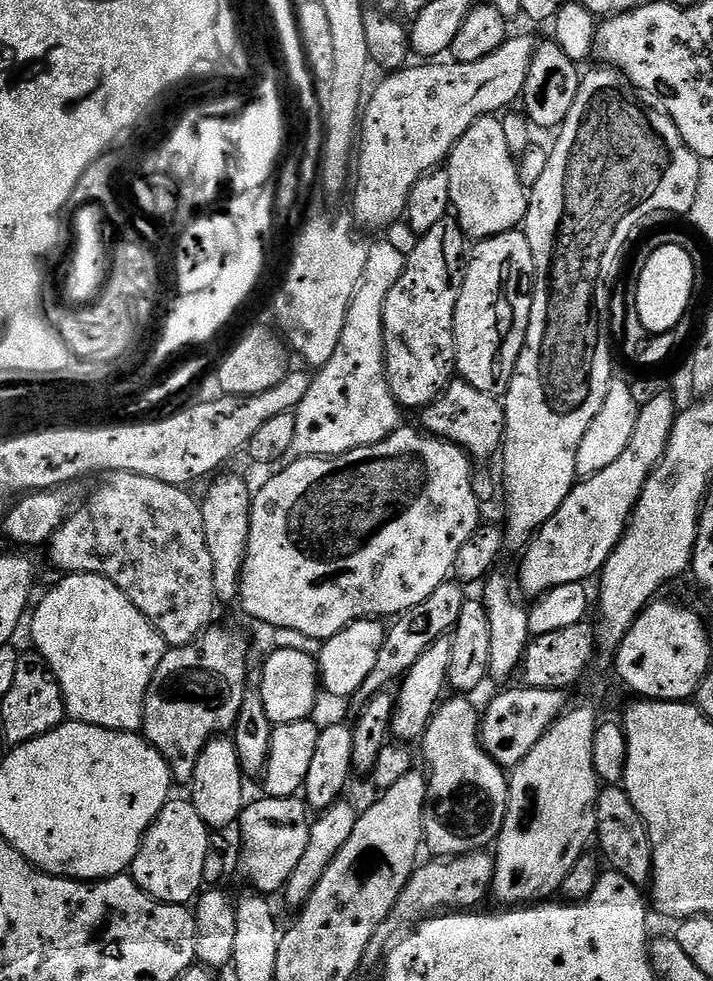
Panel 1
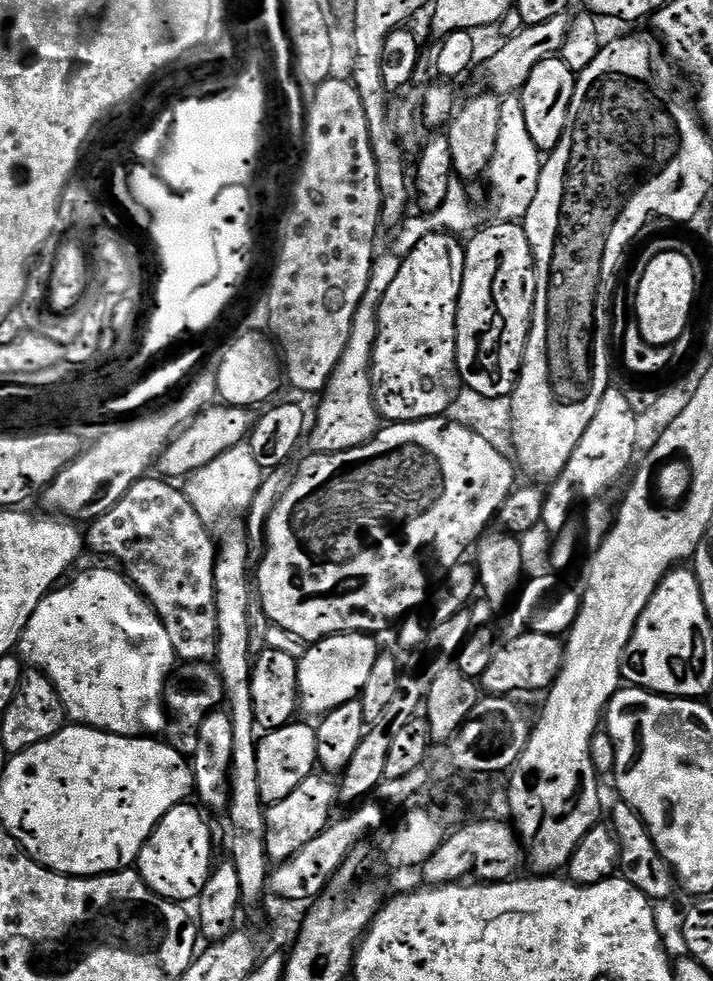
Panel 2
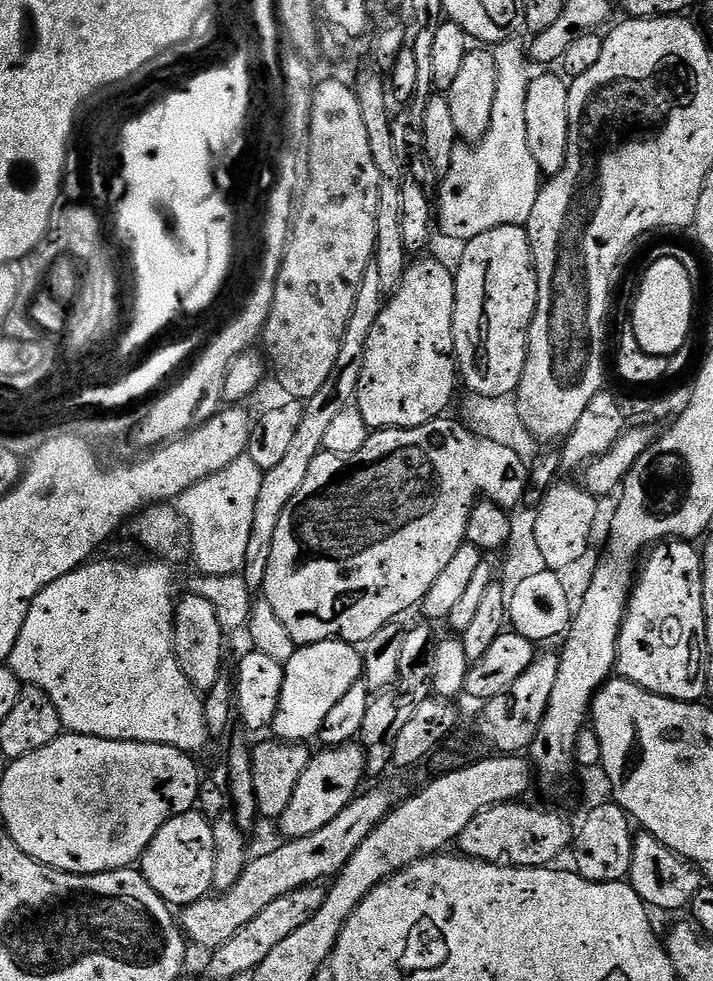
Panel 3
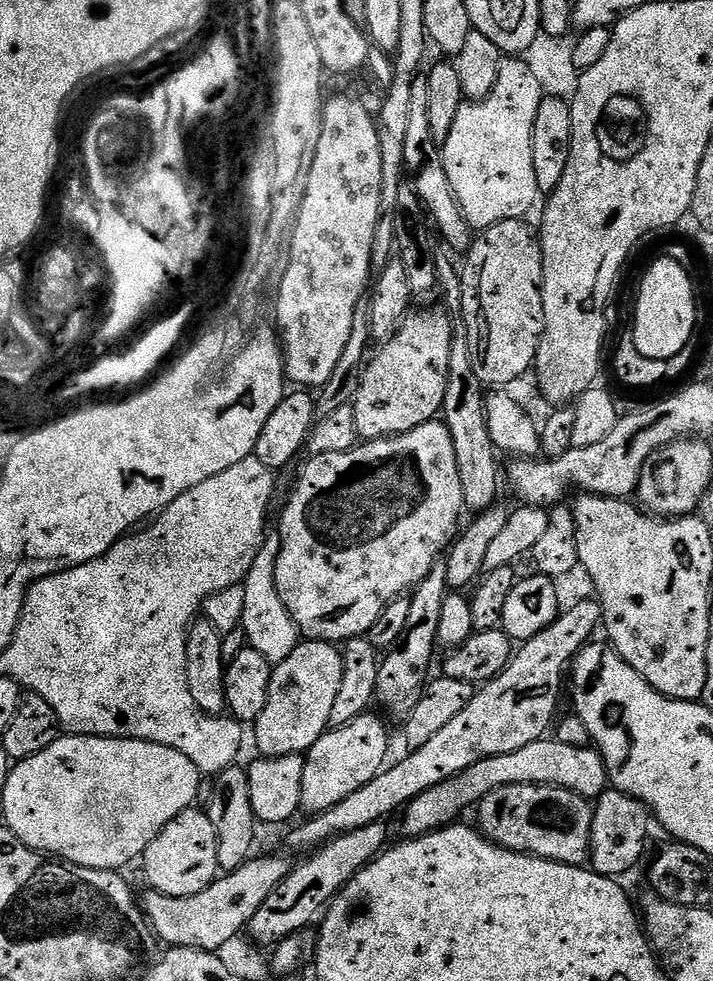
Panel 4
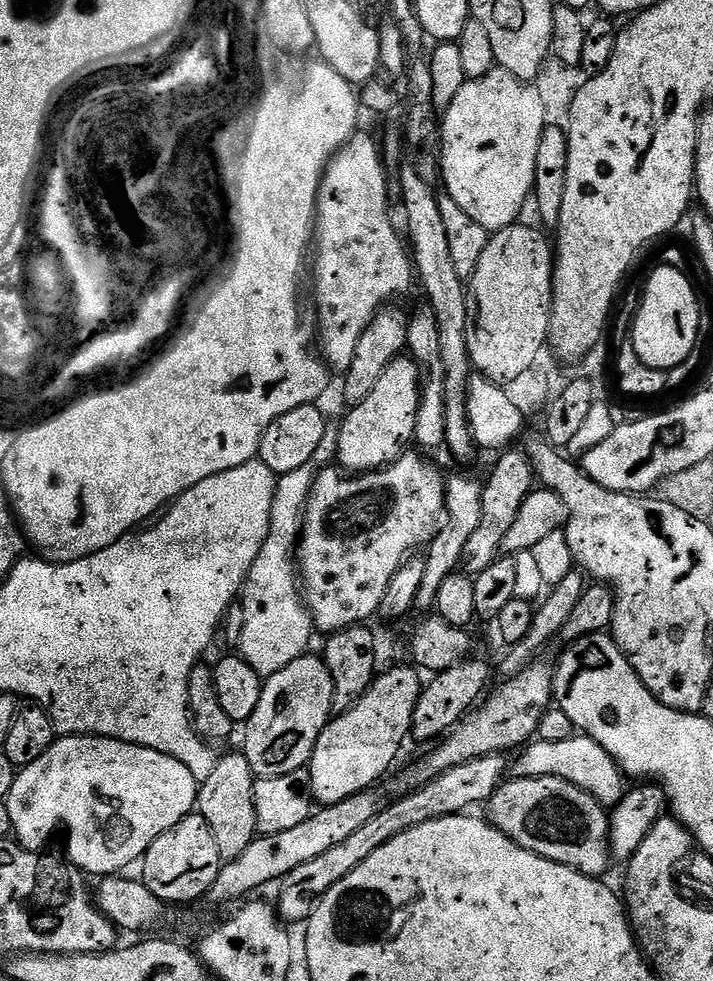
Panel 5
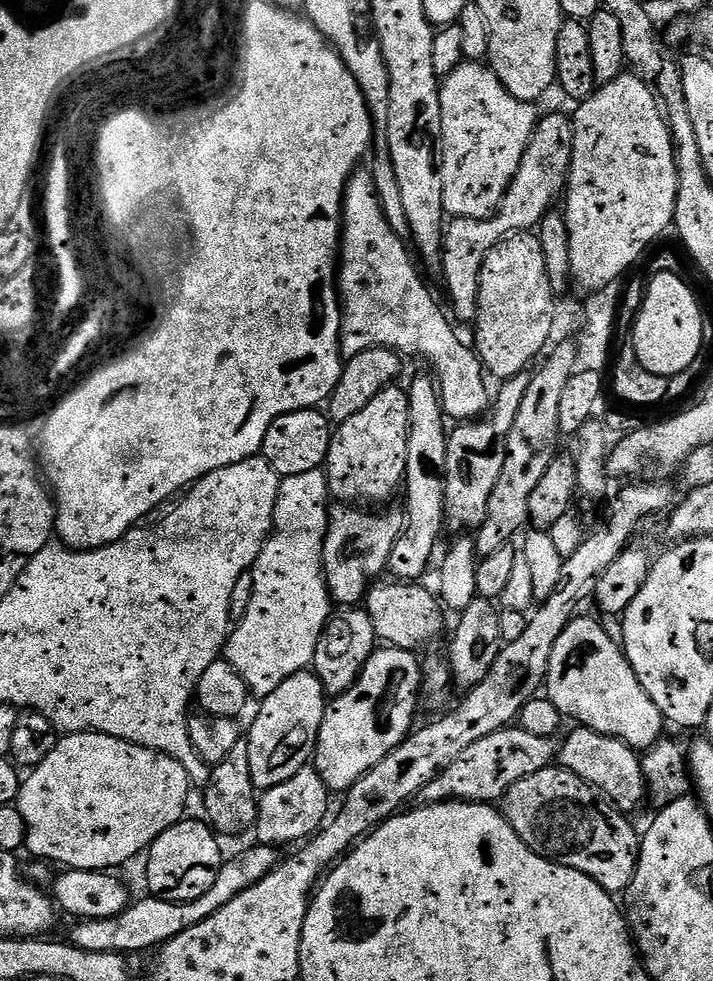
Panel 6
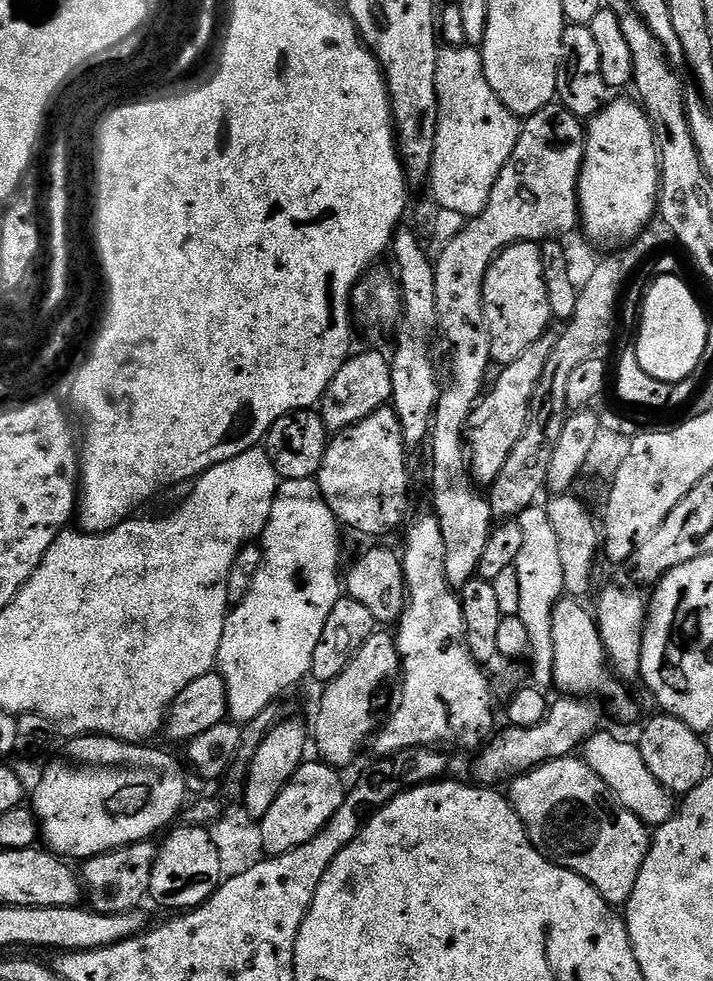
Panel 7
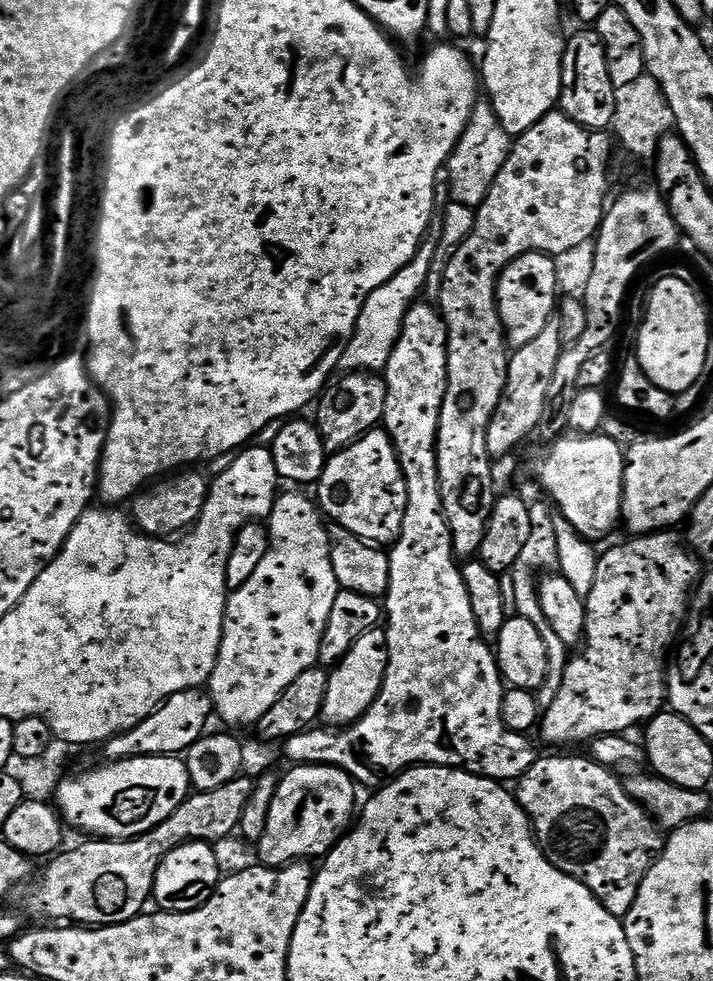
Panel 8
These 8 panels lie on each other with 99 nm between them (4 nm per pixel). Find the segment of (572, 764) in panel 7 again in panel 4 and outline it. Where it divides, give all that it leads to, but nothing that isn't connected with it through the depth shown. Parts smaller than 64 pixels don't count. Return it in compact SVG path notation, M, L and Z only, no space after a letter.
M511 784L486 794L486 798L479 801L479 808L478 830L498 846L508 848L511 852L524 852L528 856L541 856L543 860L557 860L560 864L580 866L589 859L593 805L570 790L545 784Z

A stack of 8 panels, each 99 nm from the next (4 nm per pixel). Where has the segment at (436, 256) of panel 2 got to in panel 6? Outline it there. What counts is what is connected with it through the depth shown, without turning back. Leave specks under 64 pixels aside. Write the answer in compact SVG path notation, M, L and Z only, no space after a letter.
M403 387L381 390L354 418L346 418L335 429L328 451L326 471L331 499L348 506L380 506L383 500L397 495L406 474L406 442L410 406Z

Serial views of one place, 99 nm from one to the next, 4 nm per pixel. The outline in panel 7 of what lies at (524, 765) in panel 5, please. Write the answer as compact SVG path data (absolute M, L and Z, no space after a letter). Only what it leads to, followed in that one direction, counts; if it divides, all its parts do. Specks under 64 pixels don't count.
M601 730L584 741L582 758L588 763L590 770L594 770L594 774L598 774L602 782L606 782L616 801L626 806L626 810L634 813L649 829L662 827L671 816L676 815L678 804L677 801L672 801L675 800L673 793L668 792L666 786L662 786L662 782L654 778L654 774L650 774L646 762L642 762L639 747L633 741L631 744L628 740L619 740L618 737L611 736L607 730Z

